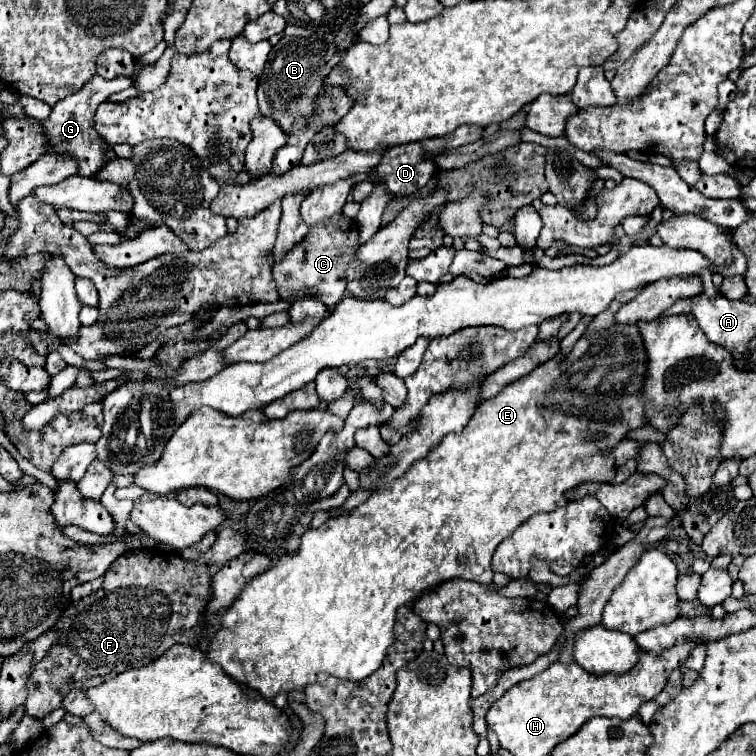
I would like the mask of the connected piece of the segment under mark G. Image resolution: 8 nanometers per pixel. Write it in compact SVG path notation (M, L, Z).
M94 75L94 79L90 79L80 91L68 95L66 99L58 101L52 107L52 113L48 119L38 121L42 127L42 133L46 135L46 149L48 153L56 153L56 155L68 155L76 161L78 165L78 175L80 177L94 177L102 165L104 165L104 153L108 149L112 149L112 145L104 139L100 139L98 131L94 129L94 111L96 107L106 101L110 95L126 89L132 85L130 77L116 77L116 79L104 79L100 75Z

